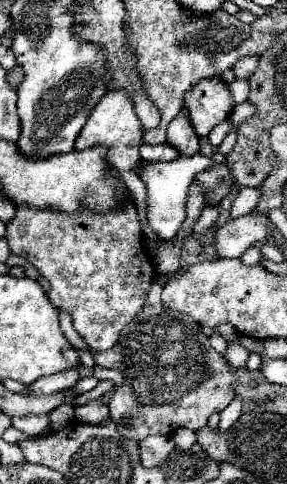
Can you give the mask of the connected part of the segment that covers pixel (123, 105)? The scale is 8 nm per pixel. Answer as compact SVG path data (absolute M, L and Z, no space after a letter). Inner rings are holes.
M112 90L90 112L90 120L84 126L84 130L80 132L80 136L76 140L76 148L84 150L84 148L92 148L92 146L106 146L108 148L108 160L116 168L136 166L140 162L140 146L144 144L142 136L144 136L144 128L142 128L136 112L134 112L132 98L128 98L122 90Z

